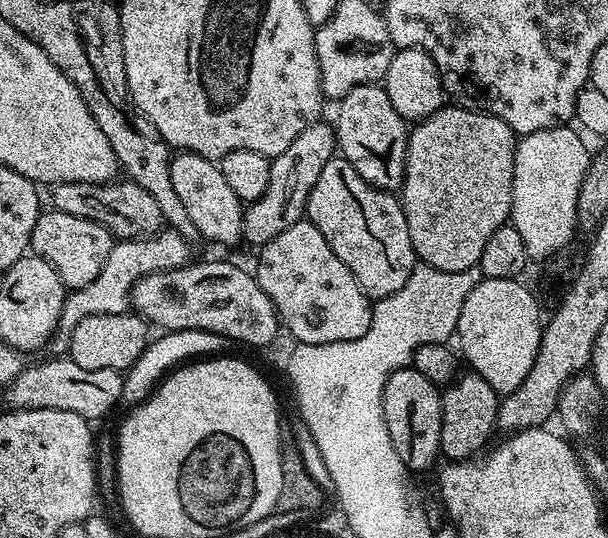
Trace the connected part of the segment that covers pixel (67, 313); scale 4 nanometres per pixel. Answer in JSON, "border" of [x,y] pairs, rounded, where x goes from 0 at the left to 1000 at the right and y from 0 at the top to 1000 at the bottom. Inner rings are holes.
{"border":[[[270,424],[253,437],[230,439],[227,444],[191,446],[183,457],[179,481],[173,489],[166,511],[160,511],[160,519],[153,519],[153,526],[112,543],[100,578],[95,625],[89,628],[87,641],[109,651],[113,641],[112,628],[127,608],[127,600],[138,597],[146,586],[192,586],[211,580],[212,546],[224,522],[247,507],[262,507],[268,500],[303,498],[316,483],[314,463],[316,457],[296,433],[276,424]],[[163,552],[169,558],[169,567],[163,561]]]}

